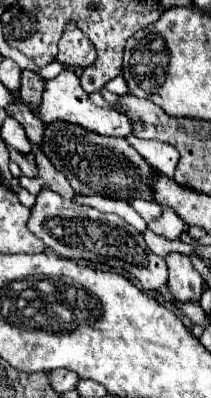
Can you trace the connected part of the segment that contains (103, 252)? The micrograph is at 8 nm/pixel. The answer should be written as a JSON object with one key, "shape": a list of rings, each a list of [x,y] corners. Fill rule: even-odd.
{"shape":[[[42,190],[38,194],[36,206],[28,220],[30,232],[44,240],[44,244],[58,256],[74,260],[74,262],[90,262],[108,266],[114,270],[124,270],[130,276],[138,278],[144,290],[160,290],[166,286],[168,268],[164,258],[156,256],[144,242],[144,236],[124,222],[116,214],[104,214],[96,208],[76,204],[74,200],[64,200],[50,190]],[[138,262],[138,270],[136,270]]]}

